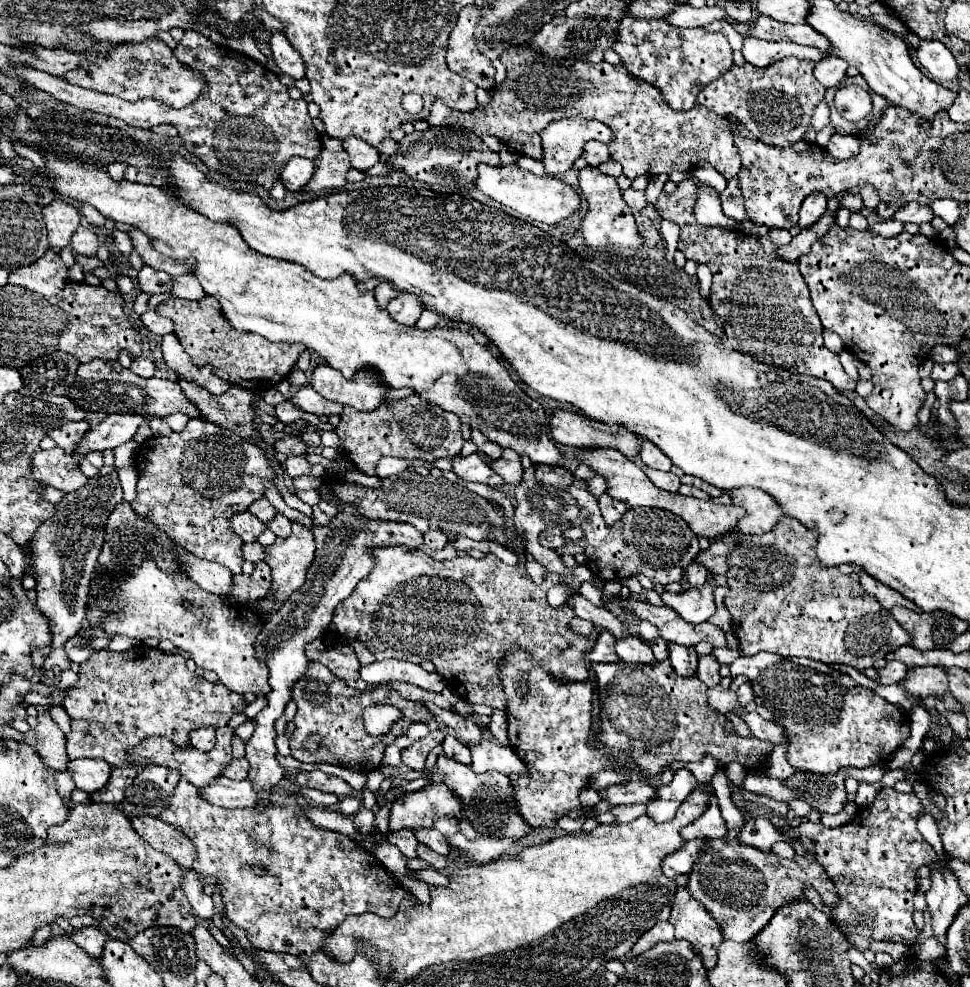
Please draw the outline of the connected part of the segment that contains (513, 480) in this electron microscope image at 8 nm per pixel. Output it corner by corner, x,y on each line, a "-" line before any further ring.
503,449
503,455
501,459
497,461
489,461
489,467
503,477
505,483
511,483
511,485
519,485
521,483
521,477
523,477
523,467
519,463
519,455
511,449

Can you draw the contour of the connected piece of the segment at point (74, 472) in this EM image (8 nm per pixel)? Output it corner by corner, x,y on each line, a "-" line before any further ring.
59,447
49,451
39,449
33,455
31,467
35,479
39,479
43,485
61,489
65,493
77,491
87,483
87,477
81,473
77,459
73,455
67,455

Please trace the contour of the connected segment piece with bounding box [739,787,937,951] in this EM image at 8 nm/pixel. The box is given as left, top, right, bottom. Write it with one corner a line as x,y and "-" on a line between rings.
883,787
875,801
869,807
859,809
855,819
847,825
829,829
821,823
803,821
803,829
799,825
799,829
787,829
787,835
781,835
767,817
755,815
745,823
739,839
745,845
769,853
773,843
797,839
797,831
803,831
803,835
813,841
815,857
839,895
839,903
831,907
833,923
853,947
865,951
871,941
889,941
893,935
913,941
919,933
913,923
913,895
917,891
915,873
919,867
937,859
933,847
917,831
915,815
919,809
921,801
915,793
897,793
893,787

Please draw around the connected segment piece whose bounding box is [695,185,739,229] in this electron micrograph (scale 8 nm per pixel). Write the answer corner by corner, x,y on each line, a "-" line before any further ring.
701,185
697,189
695,217
703,225
719,225
719,227
727,227
727,229
739,229
739,221
723,215
719,193
709,185

